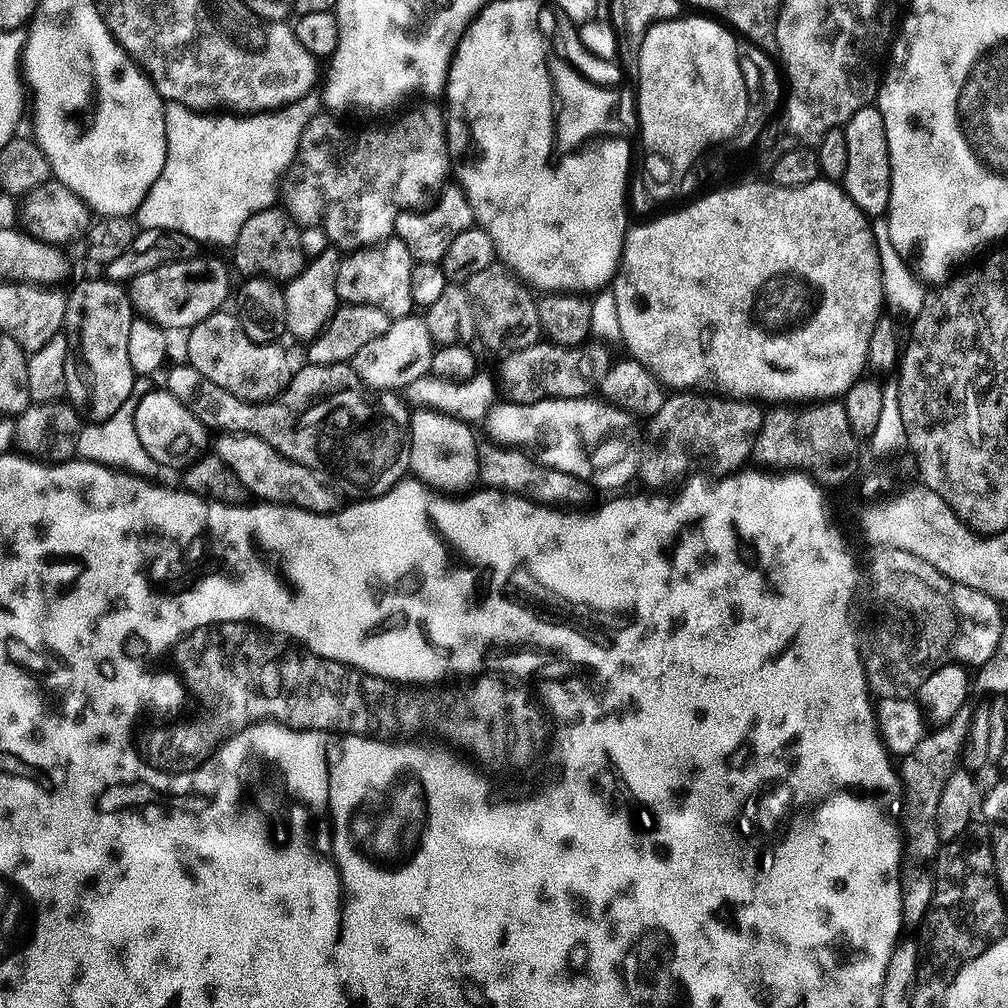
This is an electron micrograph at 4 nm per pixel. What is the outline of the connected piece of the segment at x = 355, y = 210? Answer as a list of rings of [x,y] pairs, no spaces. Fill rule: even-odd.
[[[420,104],[403,112],[389,124],[376,124],[361,132],[351,132],[346,125],[336,121],[339,119],[335,115],[313,116],[304,127],[296,156],[282,177],[282,204],[288,215],[301,226],[309,224],[312,228],[321,228],[325,238],[332,243],[329,245],[340,250],[369,248],[389,239],[395,233],[398,214],[415,209],[427,192],[435,193],[453,167],[443,110],[436,104]]]

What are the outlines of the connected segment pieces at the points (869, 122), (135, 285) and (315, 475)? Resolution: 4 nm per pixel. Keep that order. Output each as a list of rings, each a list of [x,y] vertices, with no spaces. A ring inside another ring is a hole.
[[[869,106],[858,110],[842,126],[844,137],[846,138],[846,170],[842,187],[844,192],[870,218],[880,218],[887,213],[890,202],[890,150],[886,142],[886,122],[882,120],[879,108]]]
[[[197,254],[169,260],[167,264],[154,270],[146,270],[141,276],[133,276],[127,285],[132,307],[141,317],[154,321],[162,329],[191,329],[211,312],[221,311],[227,305],[224,303],[227,302],[228,291],[232,288],[233,273],[225,261],[224,264],[216,256]]]
[[[233,432],[217,435],[214,440],[214,455],[229,468],[242,482],[242,486],[257,501],[269,504],[289,504],[292,508],[301,508],[307,512],[335,512],[341,507],[342,500],[327,484],[325,477],[313,468],[302,466],[274,450],[262,438],[236,436]]]

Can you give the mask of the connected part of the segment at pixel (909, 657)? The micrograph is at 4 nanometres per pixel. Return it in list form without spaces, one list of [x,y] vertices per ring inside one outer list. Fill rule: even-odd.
[[[889,547],[877,552],[880,553],[876,556],[876,565],[868,576],[864,628],[862,624],[858,636],[868,687],[877,697],[889,696],[895,700],[915,697],[922,682],[926,682],[926,678],[930,678],[930,674],[934,674],[934,670],[941,664],[955,662],[965,666],[979,666],[992,657],[1006,622],[1006,616],[1000,613],[1002,605],[999,600],[965,584],[955,584],[912,552]]]

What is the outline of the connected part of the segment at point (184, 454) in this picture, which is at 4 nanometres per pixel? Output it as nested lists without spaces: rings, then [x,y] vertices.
[[[153,390],[137,399],[134,430],[138,430],[138,439],[142,441],[146,454],[154,458],[157,466],[164,467],[165,464],[172,468],[175,464],[187,465],[195,461],[205,451],[203,448],[210,444],[209,429],[202,422],[198,422],[198,418],[194,418],[194,414],[190,414],[190,410],[186,410],[186,406],[182,406],[182,402],[178,402],[178,398],[174,398],[174,394],[167,390]]]

